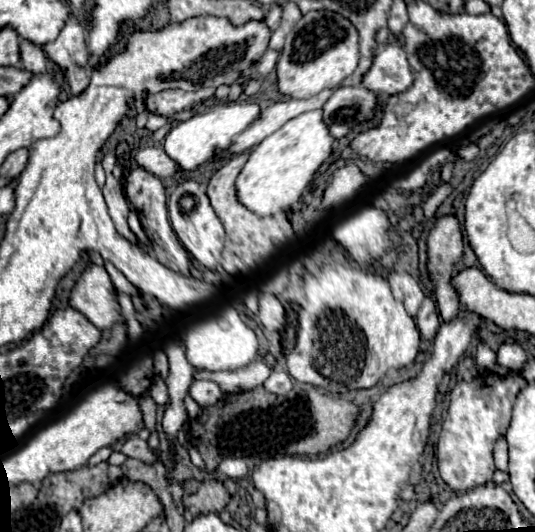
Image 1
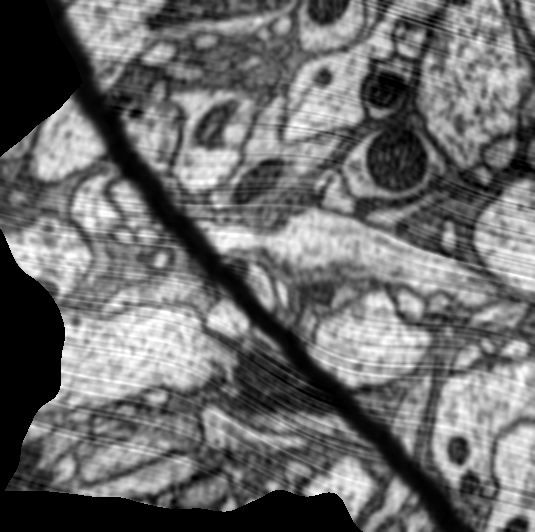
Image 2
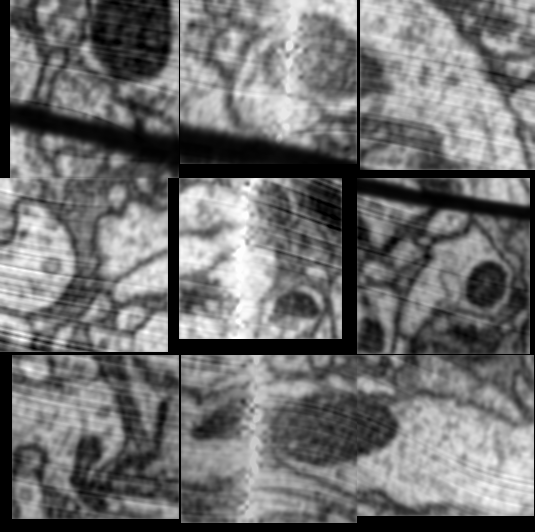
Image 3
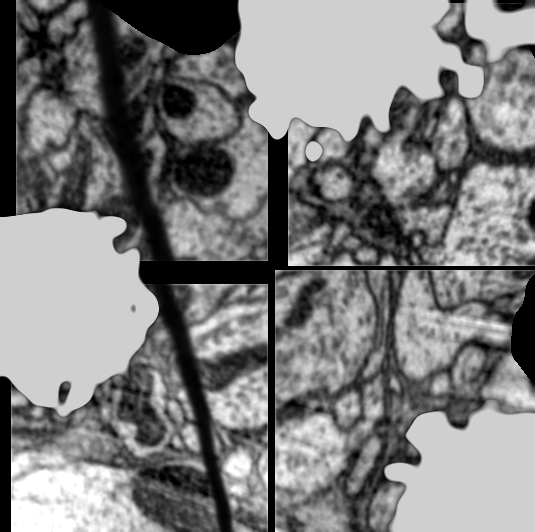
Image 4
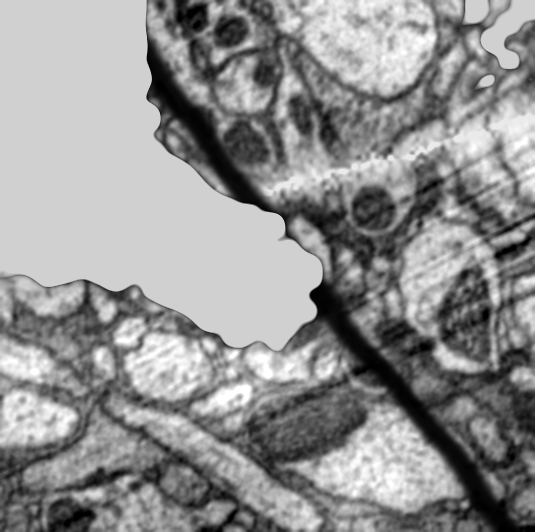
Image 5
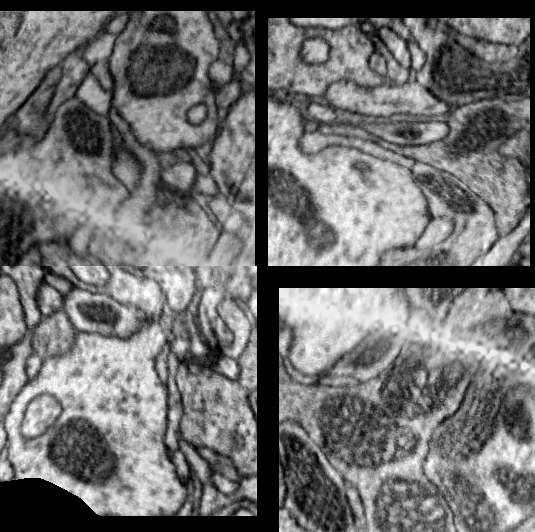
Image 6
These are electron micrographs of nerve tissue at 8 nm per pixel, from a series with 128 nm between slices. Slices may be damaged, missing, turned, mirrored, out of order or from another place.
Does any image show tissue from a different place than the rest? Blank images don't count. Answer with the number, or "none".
6

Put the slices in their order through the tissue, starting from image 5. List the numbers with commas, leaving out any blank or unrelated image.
5, 4, 3, 2, 1

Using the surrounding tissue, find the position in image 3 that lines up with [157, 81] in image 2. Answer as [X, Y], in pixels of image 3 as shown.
[398, 159]

